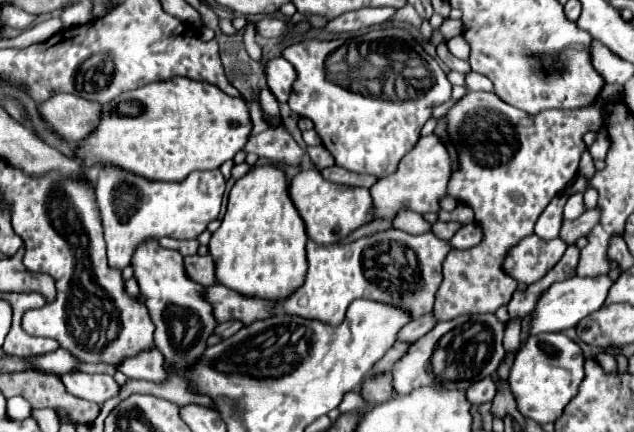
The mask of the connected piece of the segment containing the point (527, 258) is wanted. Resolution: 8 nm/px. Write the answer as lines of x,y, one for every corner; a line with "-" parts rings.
529,235
519,247
513,247
505,259
505,271
513,275
517,281
531,285
541,279
565,253
567,243
561,237
541,239
537,235

